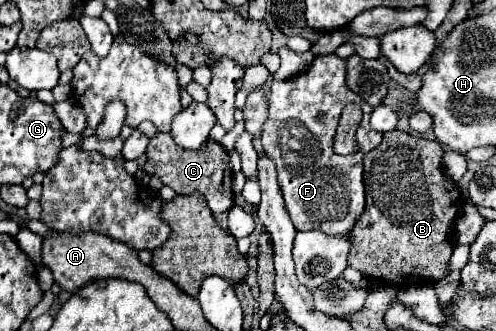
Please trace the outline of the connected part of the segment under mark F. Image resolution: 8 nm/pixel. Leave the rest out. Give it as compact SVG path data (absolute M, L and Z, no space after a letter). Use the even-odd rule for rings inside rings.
M325 55L325 57L315 57L311 67L287 81L273 81L271 91L269 91L269 117L263 123L261 139L263 139L263 149L271 161L275 161L277 173L279 173L279 183L281 183L281 193L285 197L285 207L291 215L291 221L297 231L309 231L317 229L327 235L347 235L355 221L361 217L365 209L365 187L363 187L363 157L369 153L373 147L381 143L381 133L373 131L369 127L369 115L371 115L371 105L363 103L361 97L355 97L353 91L347 89L345 85L345 63L337 55ZM347 103L357 103L363 109L363 121L357 131L357 141L359 141L359 151L351 153L347 157L341 157L333 153L333 135L337 129L339 115ZM317 115L323 115L319 121Z

